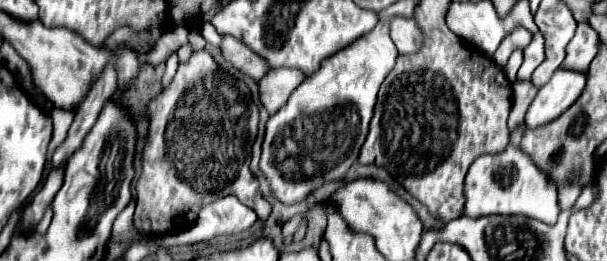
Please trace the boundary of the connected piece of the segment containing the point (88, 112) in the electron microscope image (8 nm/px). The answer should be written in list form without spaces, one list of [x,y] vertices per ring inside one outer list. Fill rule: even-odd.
[[[108,65],[104,69],[100,81],[94,83],[94,87],[90,89],[88,97],[80,105],[64,143],[54,151],[54,155],[52,155],[52,167],[54,169],[62,167],[70,159],[70,155],[80,149],[84,137],[90,133],[90,129],[96,123],[104,103],[114,95],[114,91],[116,91],[116,73],[114,73],[114,67]]]

